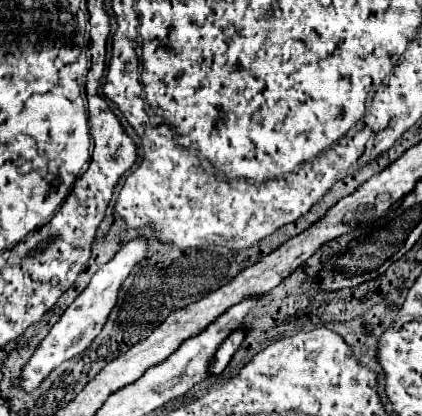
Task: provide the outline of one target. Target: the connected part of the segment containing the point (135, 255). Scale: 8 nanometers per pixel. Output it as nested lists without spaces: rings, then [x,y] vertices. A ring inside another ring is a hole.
[[[133,239],[107,265],[103,265],[93,275],[93,279],[85,287],[85,291],[81,295],[77,295],[77,299],[67,307],[67,311],[53,325],[53,329],[47,333],[47,337],[39,343],[39,347],[35,349],[31,359],[23,365],[21,377],[19,377],[19,387],[25,393],[33,393],[53,369],[57,369],[63,361],[73,359],[75,355],[79,355],[81,351],[85,351],[91,345],[91,341],[101,333],[103,325],[107,323],[107,317],[109,317],[111,309],[117,303],[117,293],[121,289],[121,283],[127,279],[131,269],[145,257],[145,253],[147,253],[145,239]]]

